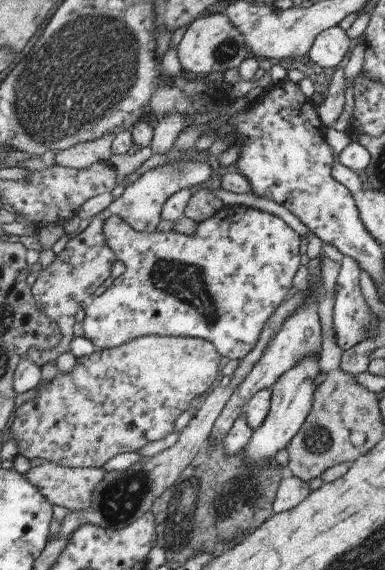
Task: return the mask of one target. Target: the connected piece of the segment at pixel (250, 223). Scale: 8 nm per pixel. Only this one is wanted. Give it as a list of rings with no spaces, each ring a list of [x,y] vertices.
[[[234,204],[223,206],[215,214],[207,219],[198,222],[195,233],[186,236],[170,230],[168,232],[136,232],[124,222],[123,218],[117,216],[107,216],[102,225],[104,241],[117,260],[122,261],[125,270],[120,276],[115,278],[111,285],[99,297],[93,297],[91,304],[82,310],[79,320],[82,322],[83,337],[90,341],[97,350],[116,348],[125,342],[131,341],[139,336],[187,336],[190,338],[201,338],[207,340],[215,346],[219,356],[227,359],[241,359],[245,357],[256,344],[258,335],[262,330],[267,318],[287,299],[291,293],[291,279],[295,271],[299,269],[299,234],[291,230],[279,217],[254,209],[249,206]]]

